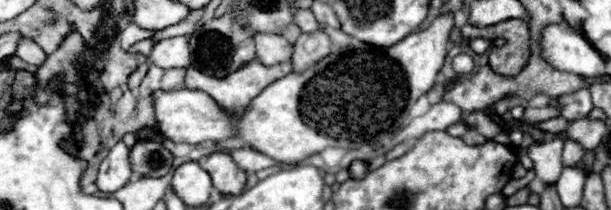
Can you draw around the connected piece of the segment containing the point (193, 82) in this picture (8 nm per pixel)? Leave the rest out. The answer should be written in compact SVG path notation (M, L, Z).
M256 60L240 66L240 70L234 70L232 74L228 74L224 78L212 78L208 74L200 74L200 70L196 70L196 68L188 68L186 70L186 76L184 76L184 88L206 92L210 98L216 100L216 104L218 104L220 110L224 110L232 118L242 118L242 114L248 110L252 98L256 98L256 94L260 94L260 90L264 90L266 86L270 86L272 82L284 78L290 72L292 72L292 64L290 62L284 62L284 64L278 64L278 66L266 68L260 62L256 62Z

